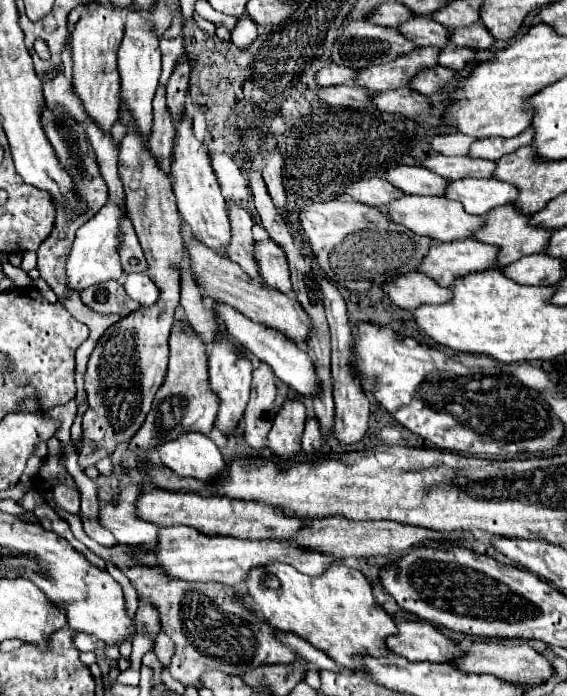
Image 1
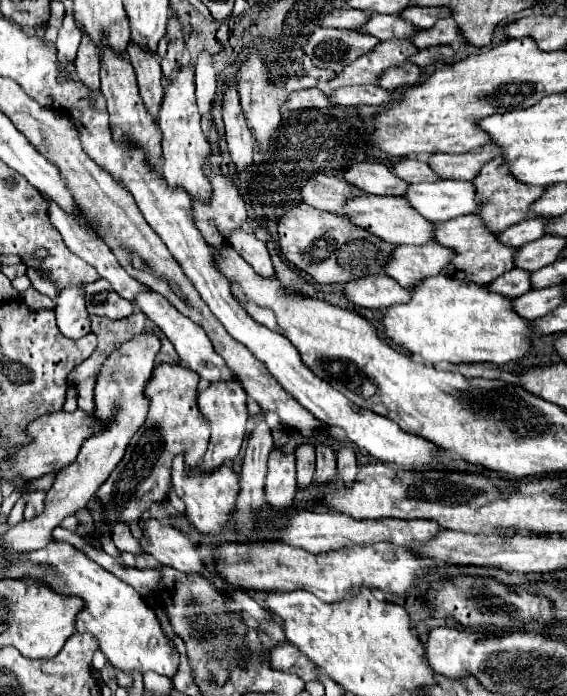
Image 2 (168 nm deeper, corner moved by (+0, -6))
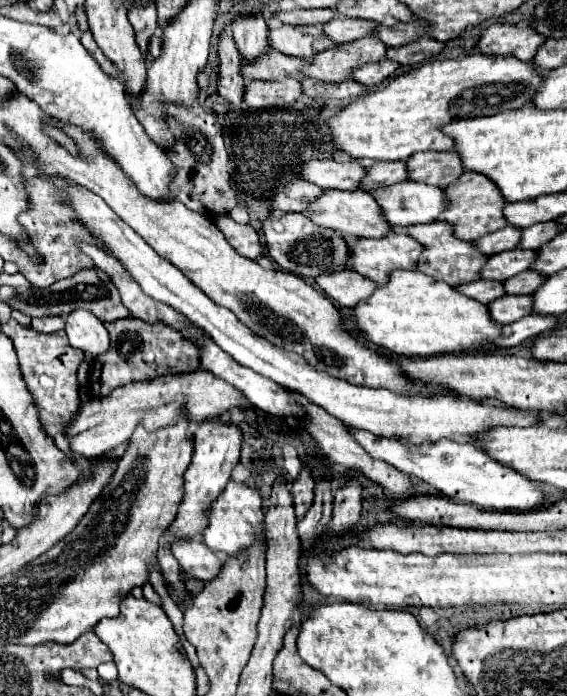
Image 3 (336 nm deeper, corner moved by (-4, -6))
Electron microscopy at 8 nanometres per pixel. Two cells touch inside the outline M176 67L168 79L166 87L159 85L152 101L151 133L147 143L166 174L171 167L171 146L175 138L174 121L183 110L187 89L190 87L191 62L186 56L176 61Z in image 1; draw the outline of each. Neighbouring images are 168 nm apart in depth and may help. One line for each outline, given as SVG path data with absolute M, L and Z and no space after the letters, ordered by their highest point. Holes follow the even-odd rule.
M182 56L175 65L172 76L168 79L165 87L167 107L174 121L178 120L185 110L186 92L190 87L191 62L186 56Z
M159 85L152 101L151 133L147 143L166 174L171 167L171 146L175 138L174 120L167 107L165 87Z

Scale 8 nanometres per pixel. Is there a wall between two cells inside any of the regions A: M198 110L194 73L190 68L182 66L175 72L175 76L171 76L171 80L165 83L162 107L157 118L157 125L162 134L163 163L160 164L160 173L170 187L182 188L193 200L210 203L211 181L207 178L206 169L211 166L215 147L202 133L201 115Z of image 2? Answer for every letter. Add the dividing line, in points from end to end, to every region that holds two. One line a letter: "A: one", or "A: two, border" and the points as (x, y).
A: one

